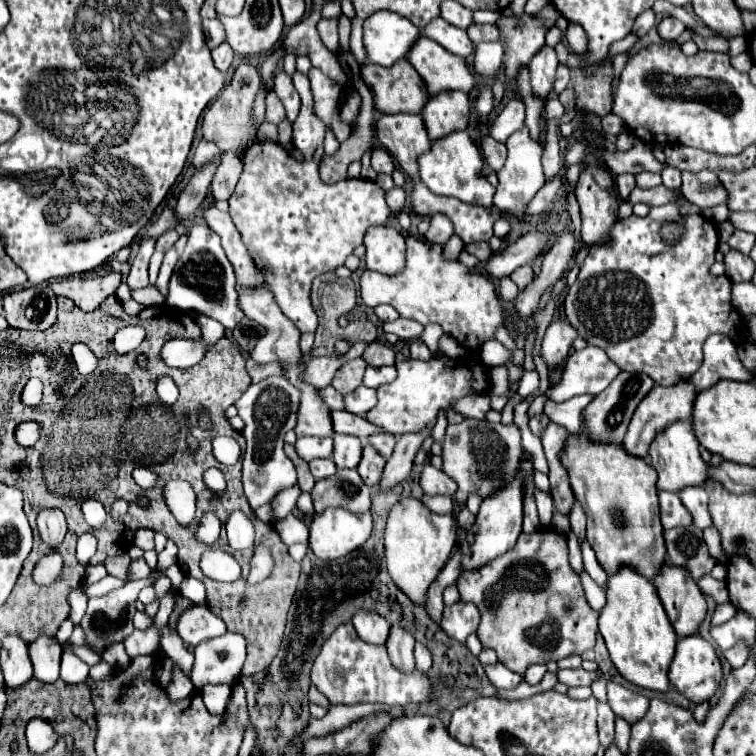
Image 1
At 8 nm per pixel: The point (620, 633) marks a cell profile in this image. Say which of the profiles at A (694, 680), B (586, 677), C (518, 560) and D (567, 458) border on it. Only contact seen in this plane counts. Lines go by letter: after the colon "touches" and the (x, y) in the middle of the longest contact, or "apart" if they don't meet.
A: touches (671, 663)
B: apart
C: touches (597, 623)
D: touches (634, 569)

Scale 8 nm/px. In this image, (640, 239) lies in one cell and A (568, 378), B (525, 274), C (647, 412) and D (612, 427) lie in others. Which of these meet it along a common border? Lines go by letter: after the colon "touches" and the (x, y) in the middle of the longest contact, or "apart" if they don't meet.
A: touches (605, 354)
B: apart
C: touches (672, 384)
D: touches (639, 371)

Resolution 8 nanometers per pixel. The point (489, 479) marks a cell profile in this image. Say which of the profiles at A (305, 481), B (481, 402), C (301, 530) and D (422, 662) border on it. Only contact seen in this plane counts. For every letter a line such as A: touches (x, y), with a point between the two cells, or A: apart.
A: apart
B: touches (476, 418)
C: apart
D: apart

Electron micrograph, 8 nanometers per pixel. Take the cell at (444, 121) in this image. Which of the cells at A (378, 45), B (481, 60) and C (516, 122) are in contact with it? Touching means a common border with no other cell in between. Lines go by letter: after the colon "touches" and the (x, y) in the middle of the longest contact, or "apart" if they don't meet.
A: apart
B: apart
C: apart

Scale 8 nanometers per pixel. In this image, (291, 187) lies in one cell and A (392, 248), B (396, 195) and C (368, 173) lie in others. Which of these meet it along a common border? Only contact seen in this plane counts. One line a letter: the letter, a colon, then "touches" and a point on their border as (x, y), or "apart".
A: touches (371, 227)
B: touches (387, 203)
C: touches (367, 179)

